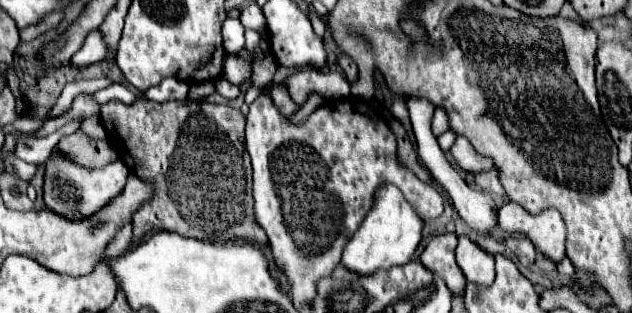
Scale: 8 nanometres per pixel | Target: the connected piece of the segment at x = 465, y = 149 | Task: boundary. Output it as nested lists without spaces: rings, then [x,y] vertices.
[[[459,137],[453,147],[449,149],[449,153],[453,155],[455,163],[467,171],[467,173],[475,173],[475,171],[483,171],[483,169],[491,169],[493,167],[493,161],[491,159],[485,159],[481,155],[477,155],[473,151],[473,145],[465,139],[465,137]]]

